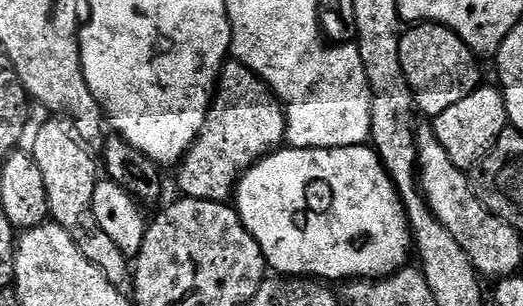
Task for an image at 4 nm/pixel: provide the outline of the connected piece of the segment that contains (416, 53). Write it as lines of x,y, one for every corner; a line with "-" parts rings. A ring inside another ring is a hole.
415,23
399,38
401,67
415,97
418,112
433,119
478,89
480,58
451,29
434,23

